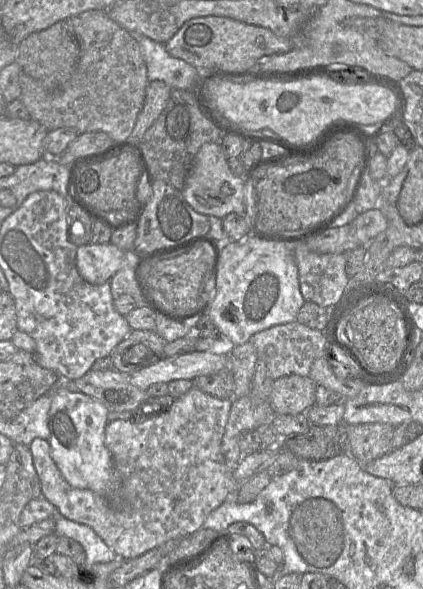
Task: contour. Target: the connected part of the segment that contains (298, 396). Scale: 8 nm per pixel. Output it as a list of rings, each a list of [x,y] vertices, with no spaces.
[[[287,375],[273,381],[270,404],[274,414],[306,414],[315,405],[316,383],[310,376]]]

